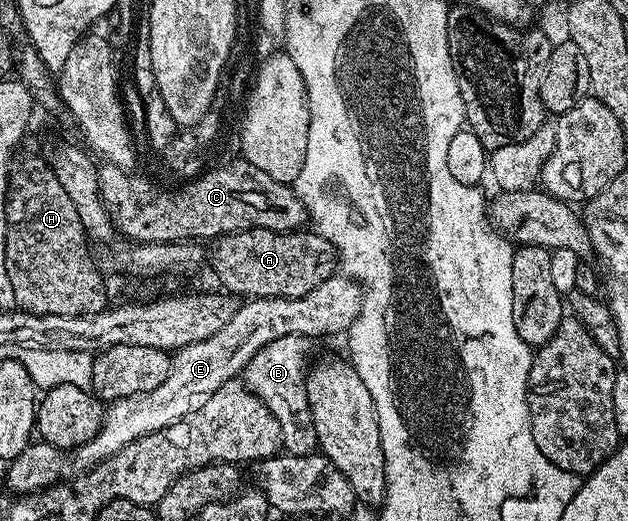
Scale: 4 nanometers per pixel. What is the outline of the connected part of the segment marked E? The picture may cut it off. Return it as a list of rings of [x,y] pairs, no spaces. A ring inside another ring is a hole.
[[[332,275],[325,279],[325,283],[309,291],[309,295],[297,299],[256,297],[244,300],[225,327],[210,335],[209,339],[190,343],[172,356],[171,370],[161,387],[153,387],[153,391],[110,402],[109,408],[103,414],[101,431],[93,439],[89,439],[89,443],[74,450],[73,457],[79,460],[80,470],[95,468],[129,443],[161,431],[185,419],[185,415],[193,415],[193,411],[205,407],[205,403],[213,399],[216,391],[225,383],[236,380],[249,359],[253,359],[257,351],[273,343],[273,339],[281,339],[281,335],[301,335],[318,339],[327,337],[330,333],[342,334],[350,330],[361,311],[362,302],[362,285],[346,275]]]

